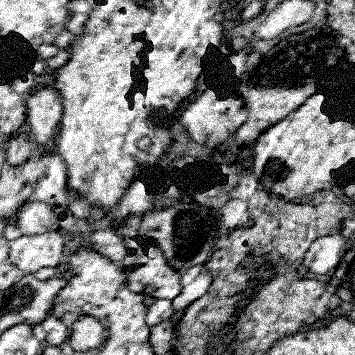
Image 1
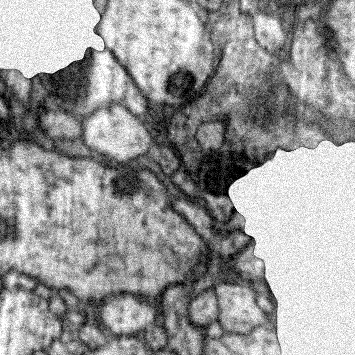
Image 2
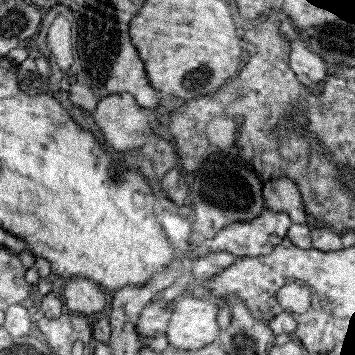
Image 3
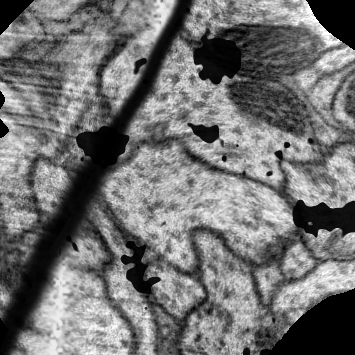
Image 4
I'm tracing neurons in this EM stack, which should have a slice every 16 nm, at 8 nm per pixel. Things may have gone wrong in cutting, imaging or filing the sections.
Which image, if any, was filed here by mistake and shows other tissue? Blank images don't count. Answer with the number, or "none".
4

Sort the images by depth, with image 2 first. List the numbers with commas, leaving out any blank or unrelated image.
2, 1, 3

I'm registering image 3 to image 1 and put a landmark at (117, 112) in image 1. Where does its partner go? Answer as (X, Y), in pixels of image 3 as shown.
(104, 222)

